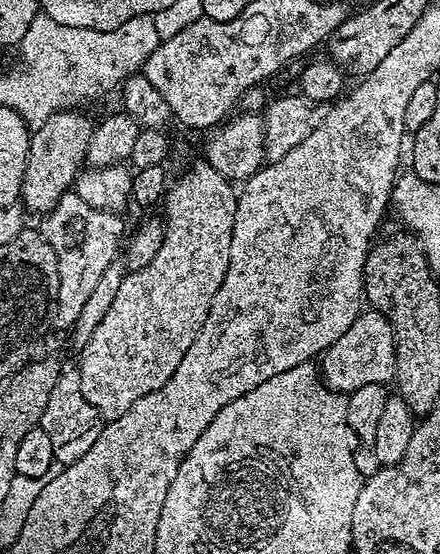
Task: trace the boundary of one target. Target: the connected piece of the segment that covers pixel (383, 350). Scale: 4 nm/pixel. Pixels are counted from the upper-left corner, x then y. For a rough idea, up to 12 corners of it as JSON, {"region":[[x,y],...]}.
{"region":[[364,309],[320,359],[349,393],[395,382],[394,326]]}

